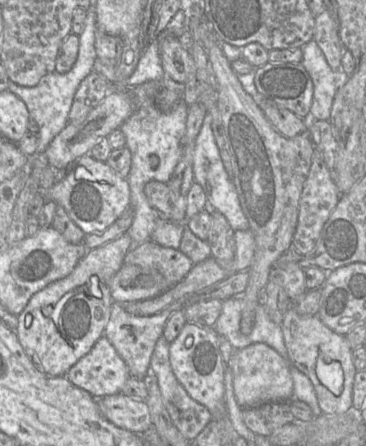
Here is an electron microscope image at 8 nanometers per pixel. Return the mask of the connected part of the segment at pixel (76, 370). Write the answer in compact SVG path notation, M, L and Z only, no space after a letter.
M100 337L91 351L72 366L65 377L96 399L121 393L130 372L111 342Z

